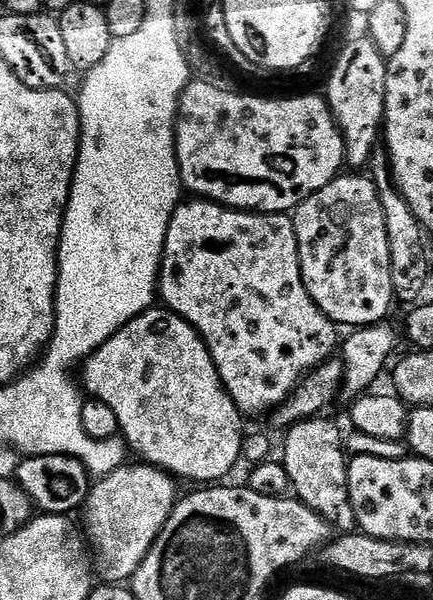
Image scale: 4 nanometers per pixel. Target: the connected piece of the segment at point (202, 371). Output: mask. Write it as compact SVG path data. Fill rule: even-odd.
M156 310L143 311L84 360L82 387L91 398L101 399L114 409L120 435L133 452L136 450L144 458L141 460L145 464L167 471L180 481L193 479L196 485L212 485L223 480L220 479L223 475L230 474L236 462L241 462L240 408L222 385L218 369L200 334L174 312Z

